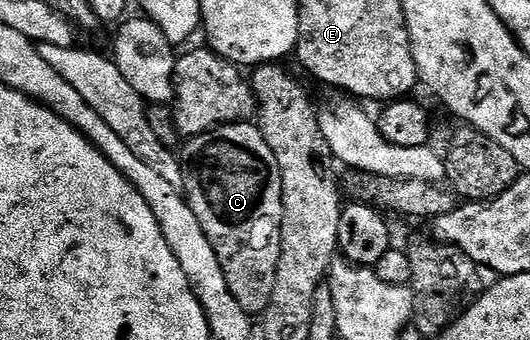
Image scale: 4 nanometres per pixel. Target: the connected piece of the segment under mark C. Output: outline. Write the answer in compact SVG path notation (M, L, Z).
M251 122L225 124L221 128L214 128L212 132L190 137L184 144L187 145L181 151L182 191L187 205L197 216L197 222L201 222L201 230L205 230L221 262L225 282L229 282L229 290L233 298L237 298L237 306L241 306L248 316L258 317L273 298L277 266L281 258L283 191L277 158L273 158L273 150L269 150L263 141L261 130Z

